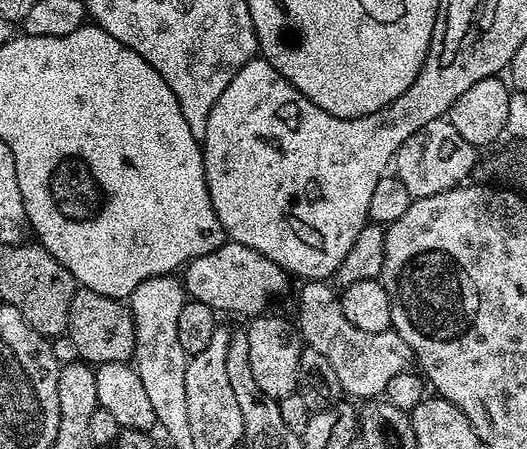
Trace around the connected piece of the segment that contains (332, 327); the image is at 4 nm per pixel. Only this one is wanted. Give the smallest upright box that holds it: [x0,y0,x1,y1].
[295,281,414,401]

